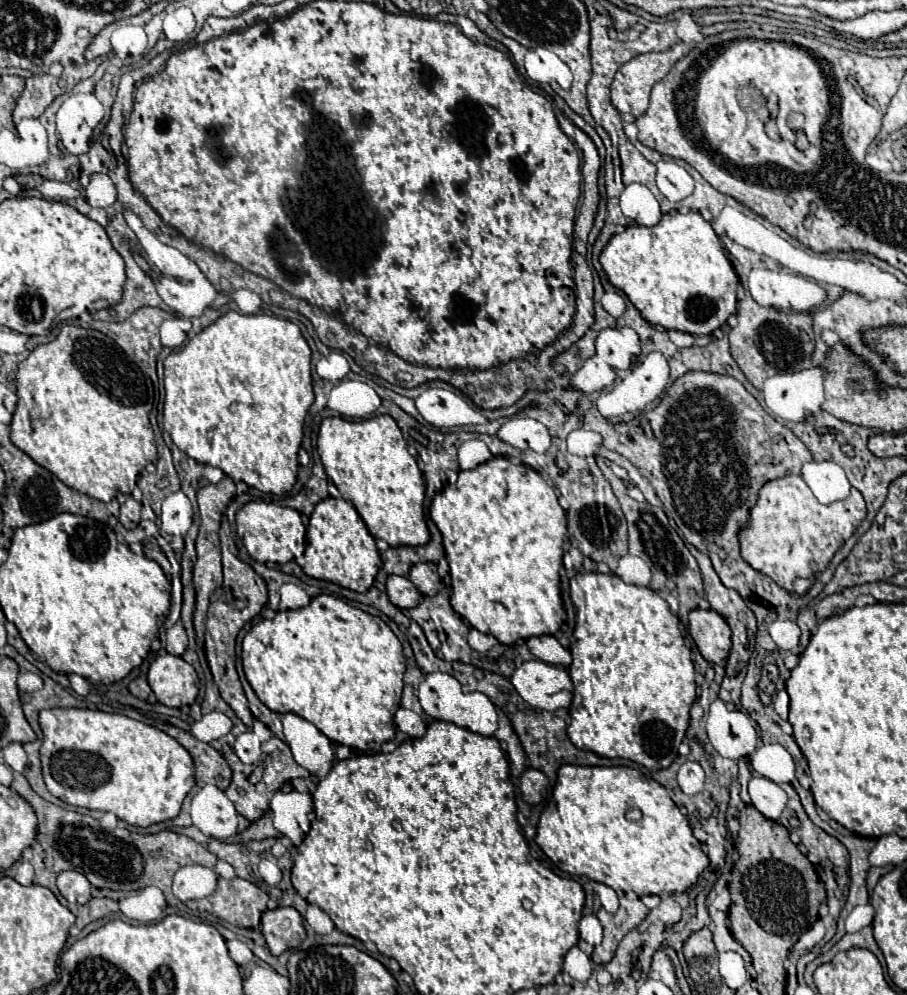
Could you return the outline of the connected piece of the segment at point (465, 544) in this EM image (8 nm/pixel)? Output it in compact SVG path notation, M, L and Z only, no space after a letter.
M498 456L492 458L484 464L480 464L474 470L468 472L458 472L458 480L454 484L446 485L442 492L438 492L430 504L430 518L438 526L442 534L444 550L446 550L446 560L450 564L450 576L452 576L452 608L470 622L472 628L484 634L496 636L502 644L514 644L520 638L530 638L530 636L542 636L542 634L554 634L558 632L562 624L562 600L560 600L560 569L563 566L563 546L566 538L566 512L558 504L558 496L554 492L554 486L548 484L536 470L532 470L526 464L514 464L512 460Z

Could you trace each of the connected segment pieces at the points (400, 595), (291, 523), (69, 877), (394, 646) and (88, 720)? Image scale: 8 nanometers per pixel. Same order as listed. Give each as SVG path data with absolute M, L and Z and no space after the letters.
M388 576L386 592L388 592L388 600L392 604L396 604L396 608L402 608L402 610L414 608L422 600L422 594L404 576Z
M248 502L236 512L236 532L248 554L264 564L286 564L304 554L306 542L306 526L302 524L300 512L266 502Z
M60 872L56 884L68 902L86 904L92 898L92 886L80 872Z
M320 594L306 608L280 610L274 618L260 620L252 626L242 640L241 660L246 680L270 710L298 714L332 742L354 750L380 752L384 742L394 740L394 710L400 708L406 660L400 640L382 618L366 614L336 596Z
M52 708L40 712L40 728L44 732L40 760L46 788L66 804L114 812L126 824L146 828L176 818L186 794L194 786L194 764L186 748L162 730L128 716L88 708Z

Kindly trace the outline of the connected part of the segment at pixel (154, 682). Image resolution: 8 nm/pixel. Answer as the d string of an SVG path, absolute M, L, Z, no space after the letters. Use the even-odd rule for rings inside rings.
M162 652L148 670L148 684L160 704L170 708L190 706L198 696L198 674L180 656Z

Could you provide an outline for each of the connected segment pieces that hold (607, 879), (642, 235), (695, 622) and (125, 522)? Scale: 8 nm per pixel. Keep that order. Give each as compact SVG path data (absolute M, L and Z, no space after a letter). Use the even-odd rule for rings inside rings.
M560 766L550 806L538 822L536 844L562 872L570 876L586 876L616 892L634 892L638 896L684 892L696 884L698 876L708 868L708 856L694 838L686 816L672 802L670 790L628 766ZM628 808L642 810L644 818L640 822L626 820L624 814Z
M700 212L664 214L660 224L650 228L628 226L622 234L612 236L608 246L600 254L600 264L608 274L608 280L630 298L630 302L652 326L660 324L664 328L704 336L712 334L714 328L720 328L728 320L728 316L736 312L738 276L724 252L720 238L714 234L710 222L700 216Z
M692 610L690 612L690 634L710 664L726 662L730 654L730 628L724 618L714 610Z
M126 496L126 502L120 506L120 522L124 528L136 528L140 522L142 504L136 502L132 496Z

